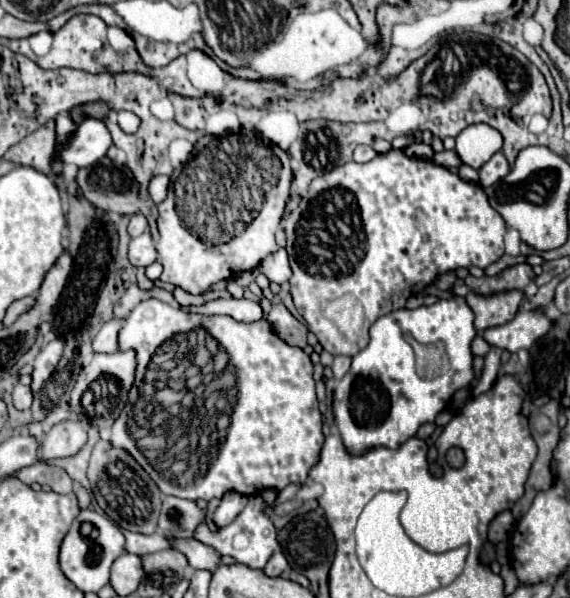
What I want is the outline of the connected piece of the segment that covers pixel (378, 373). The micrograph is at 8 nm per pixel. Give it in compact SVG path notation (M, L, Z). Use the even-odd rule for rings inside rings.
M453 297L449 301L439 299L429 307L423 305L413 311L391 311L379 317L369 333L369 345L353 357L351 369L339 381L333 395L337 429L345 447L357 455L377 445L387 449L401 447L417 433L419 425L435 421L455 391L469 387L473 381L471 341L477 333L473 327L473 311L463 297ZM405 335L423 345L443 341L449 367L433 379L419 379L415 373L415 355Z

